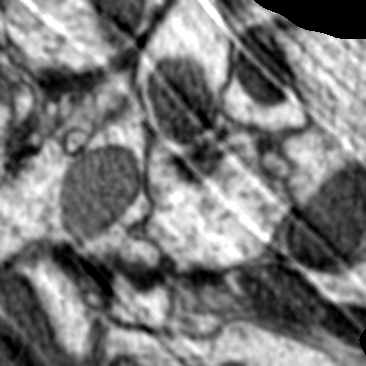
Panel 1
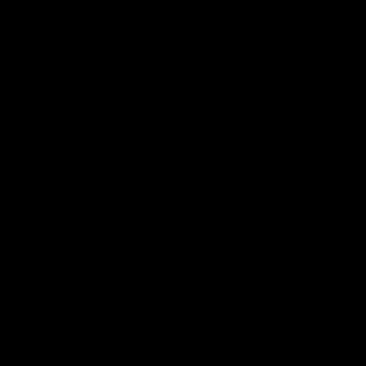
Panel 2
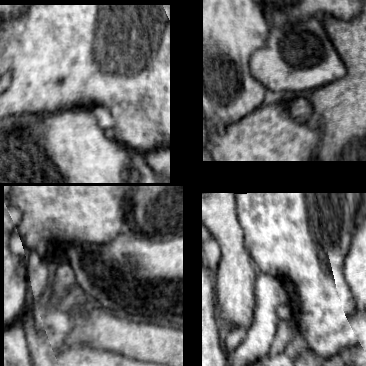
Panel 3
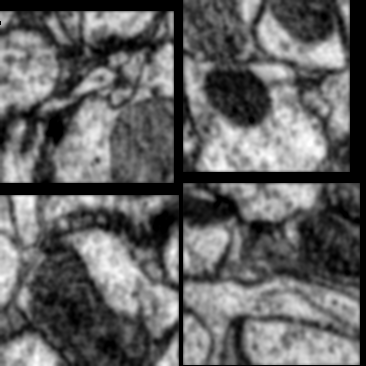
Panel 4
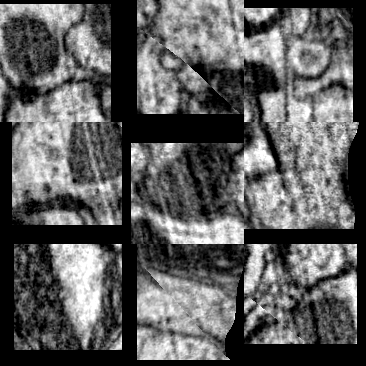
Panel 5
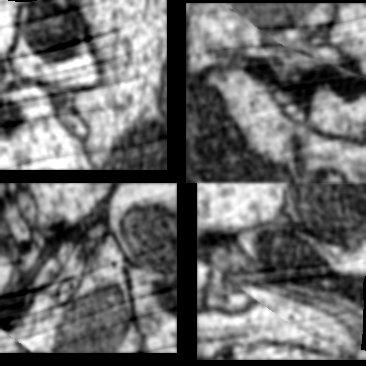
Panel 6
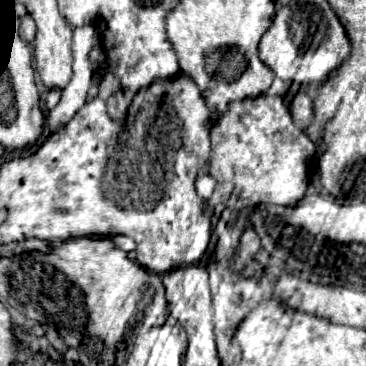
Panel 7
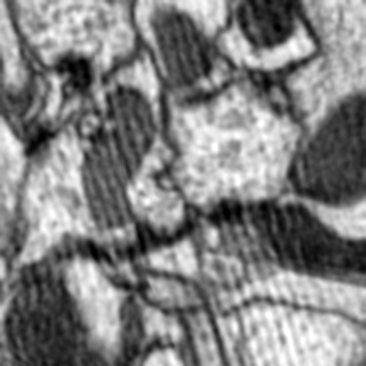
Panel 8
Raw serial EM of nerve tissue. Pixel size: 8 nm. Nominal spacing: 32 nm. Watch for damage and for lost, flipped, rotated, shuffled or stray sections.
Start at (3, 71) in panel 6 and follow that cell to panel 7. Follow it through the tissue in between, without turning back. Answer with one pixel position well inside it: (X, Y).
(218, 36)

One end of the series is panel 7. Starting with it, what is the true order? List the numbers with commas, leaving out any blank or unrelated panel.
7, 3, 5, 8, 1, 6, 4

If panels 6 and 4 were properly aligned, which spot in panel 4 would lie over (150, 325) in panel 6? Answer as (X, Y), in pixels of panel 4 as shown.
(209, 127)

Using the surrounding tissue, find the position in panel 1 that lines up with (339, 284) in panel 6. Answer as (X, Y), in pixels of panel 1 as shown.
(328, 316)

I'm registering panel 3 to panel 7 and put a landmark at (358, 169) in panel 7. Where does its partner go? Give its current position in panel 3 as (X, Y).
(356, 156)

